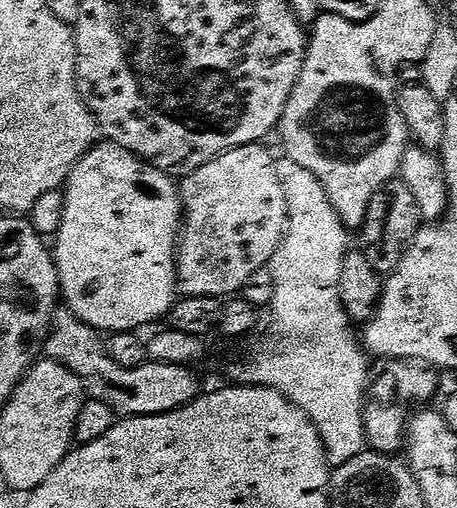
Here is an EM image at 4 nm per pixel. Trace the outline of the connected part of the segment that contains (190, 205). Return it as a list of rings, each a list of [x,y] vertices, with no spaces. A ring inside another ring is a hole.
[[[256,143],[231,149],[219,157],[214,157],[209,163],[197,167],[192,173],[188,173],[182,178],[179,185],[179,195],[183,198],[183,224],[177,242],[177,256],[175,259],[177,289],[182,296],[230,298],[245,287],[249,275],[254,275],[255,272],[270,266],[271,257],[278,251],[279,245],[283,242],[283,234],[287,231],[287,204],[285,203],[285,191],[281,191],[281,179],[277,179],[276,154],[271,154],[265,146],[266,144]]]

